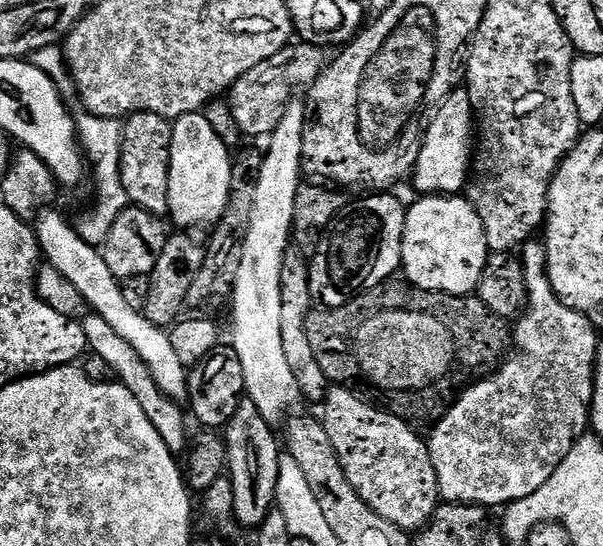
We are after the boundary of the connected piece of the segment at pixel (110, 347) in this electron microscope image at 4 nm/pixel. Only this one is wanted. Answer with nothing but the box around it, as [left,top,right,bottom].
[80,314,191,454]

